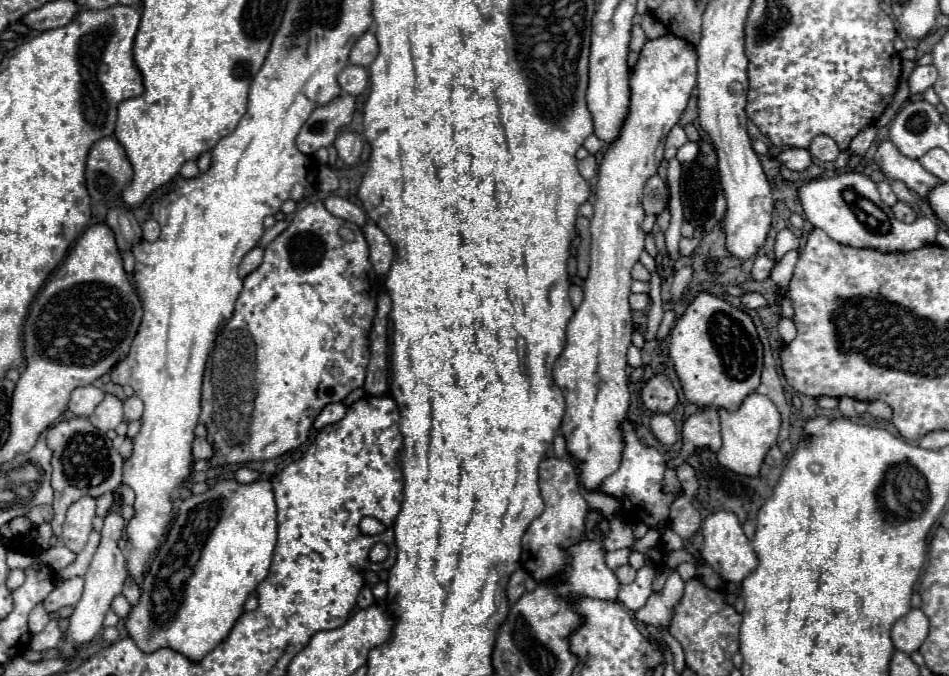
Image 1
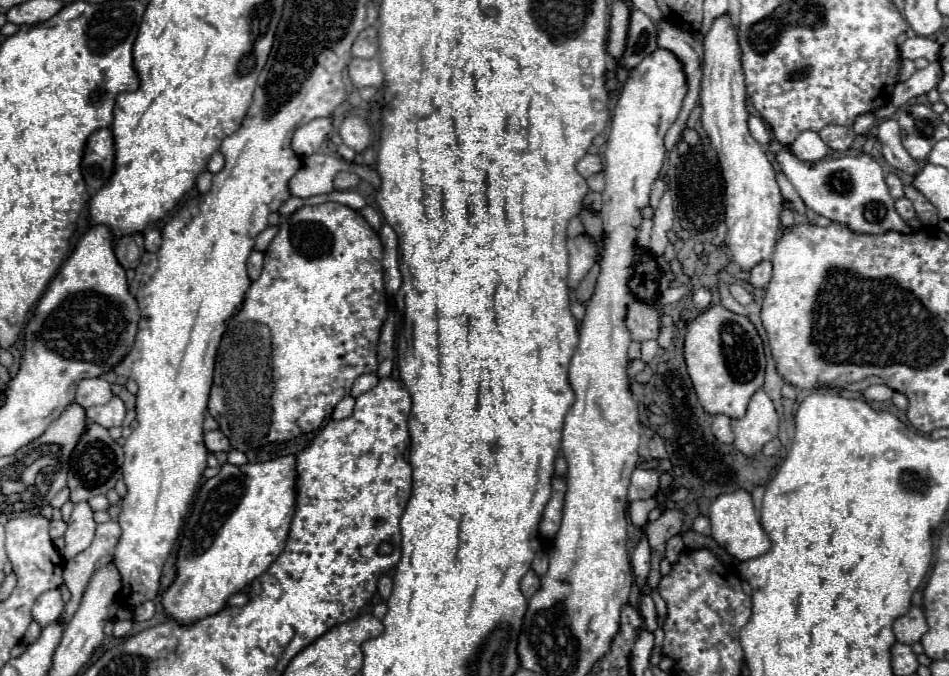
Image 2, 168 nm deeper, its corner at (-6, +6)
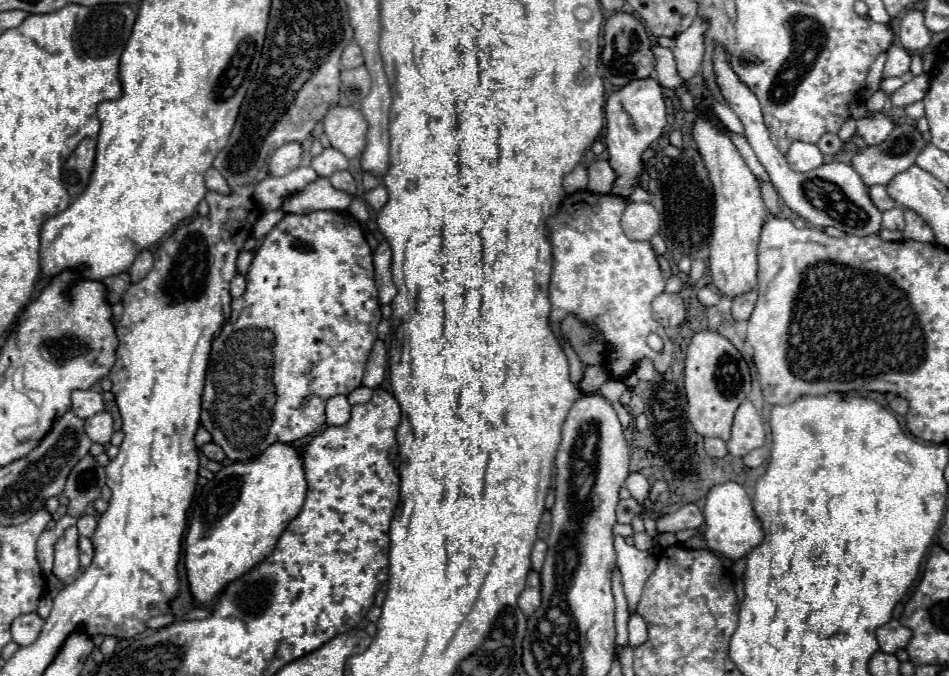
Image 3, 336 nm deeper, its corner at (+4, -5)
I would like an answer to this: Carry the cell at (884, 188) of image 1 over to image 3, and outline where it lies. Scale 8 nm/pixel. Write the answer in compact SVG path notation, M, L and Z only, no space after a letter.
M872 186L870 190L868 190L868 194L870 194L870 198L872 198L872 202L876 204L876 208L878 210L890 210L890 208L896 208L898 204L888 196L888 192L886 192L886 186Z

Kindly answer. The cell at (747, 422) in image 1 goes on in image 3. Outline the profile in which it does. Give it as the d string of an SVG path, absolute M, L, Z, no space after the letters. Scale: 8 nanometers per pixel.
M742 402L736 410L734 424L732 424L732 438L726 442L728 452L732 456L746 456L750 450L764 446L766 430L760 414L752 406L752 402Z

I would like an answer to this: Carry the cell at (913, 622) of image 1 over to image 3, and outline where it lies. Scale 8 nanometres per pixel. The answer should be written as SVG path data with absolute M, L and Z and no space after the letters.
M890 620L888 624L884 624L876 630L876 638L880 642L882 652L896 654L898 650L906 648L908 640L912 638L912 632L906 626L902 626L898 620Z

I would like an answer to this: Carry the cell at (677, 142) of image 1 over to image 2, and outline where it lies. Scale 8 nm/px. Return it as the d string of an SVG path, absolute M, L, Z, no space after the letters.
M660 21L658 23L660 33L658 33L658 47L660 49L668 49L670 53L674 53L686 73L686 85L688 85L688 93L684 97L682 103L682 111L678 115L678 121L668 129L668 135L664 137L666 147L674 147L680 137L682 131L686 127L686 119L690 115L690 111L694 109L694 105L698 103L698 91L700 91L700 81L702 81L702 43L694 41L694 37L688 31L682 31L678 27L674 27L668 21Z

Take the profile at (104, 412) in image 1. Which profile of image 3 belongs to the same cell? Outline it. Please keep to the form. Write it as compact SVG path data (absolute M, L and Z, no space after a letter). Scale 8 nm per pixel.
M98 412L96 416L84 420L84 428L92 442L98 442L104 446L110 444L110 436L112 436L114 428L112 428L112 416L108 412Z

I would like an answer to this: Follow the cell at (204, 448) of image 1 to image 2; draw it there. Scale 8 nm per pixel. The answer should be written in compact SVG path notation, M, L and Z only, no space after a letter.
M208 431L204 433L204 443L206 443L206 449L210 453L216 453L216 451L230 451L230 443L226 439L226 435L222 431Z

